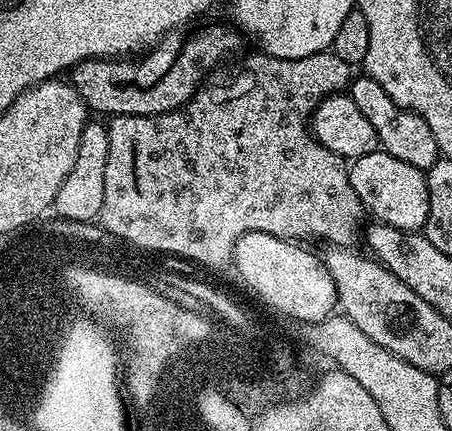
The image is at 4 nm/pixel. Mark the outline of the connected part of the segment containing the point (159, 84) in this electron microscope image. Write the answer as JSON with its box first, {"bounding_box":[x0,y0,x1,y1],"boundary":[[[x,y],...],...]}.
{"bounding_box":[69,24,241,117],"boundary":[[[230,24],[198,25],[191,27],[196,29],[168,33],[158,45],[138,59],[92,57],[90,61],[83,61],[70,70],[69,84],[95,115],[152,117],[179,109],[226,62],[223,60],[239,49],[241,33],[238,28]]]}

